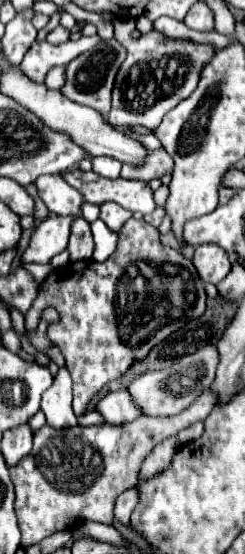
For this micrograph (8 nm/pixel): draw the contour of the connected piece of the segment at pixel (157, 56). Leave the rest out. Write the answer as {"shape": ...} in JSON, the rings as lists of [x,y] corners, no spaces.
{"shape":[[[132,18],[114,20],[114,38],[124,46],[126,60],[122,62],[114,88],[112,88],[112,110],[108,114],[108,124],[112,126],[132,126],[140,124],[146,128],[158,128],[164,114],[170,112],[180,100],[188,98],[196,82],[200,80],[200,70],[208,58],[214,54],[210,44],[192,44],[192,42],[164,42],[166,36],[152,30],[140,38],[130,38],[134,30]]]}

